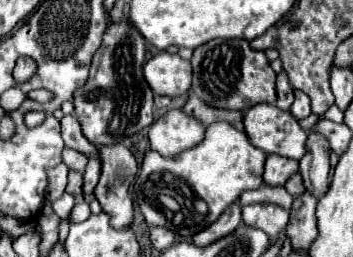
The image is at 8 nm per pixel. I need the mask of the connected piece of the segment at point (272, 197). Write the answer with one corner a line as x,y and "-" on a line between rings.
259,187
259,191
245,191
239,197
239,205
249,205
249,203
277,203
285,209
291,209
291,193
287,193
285,187

